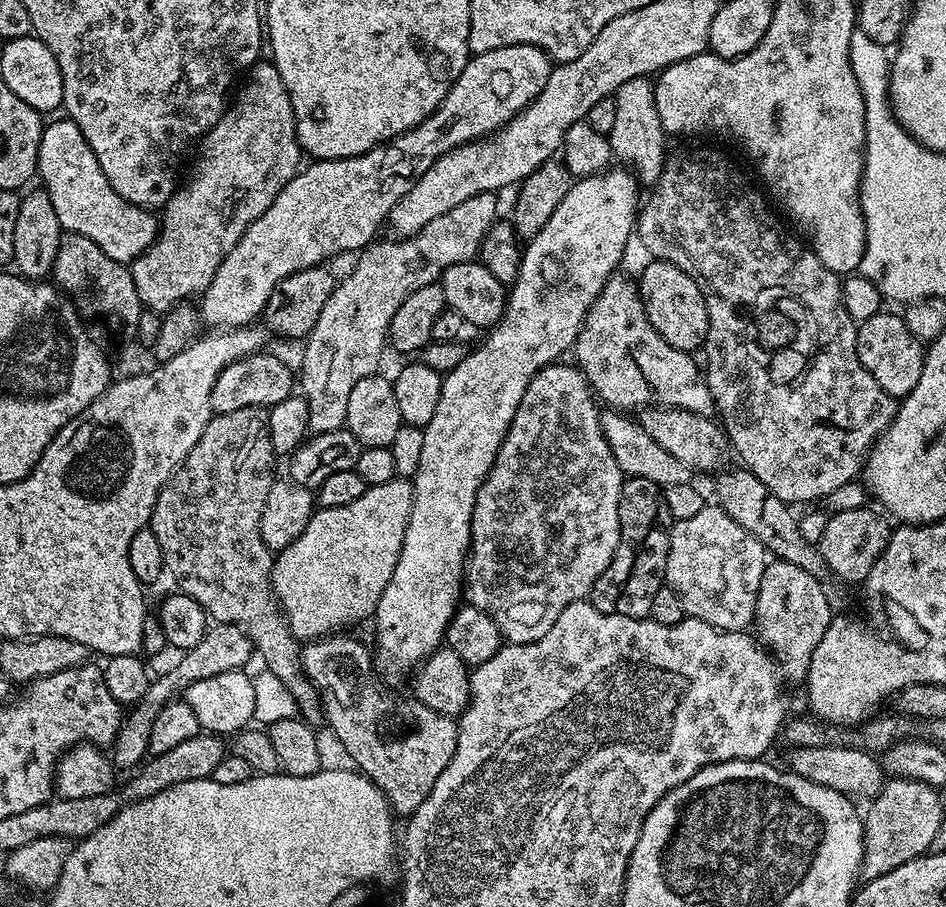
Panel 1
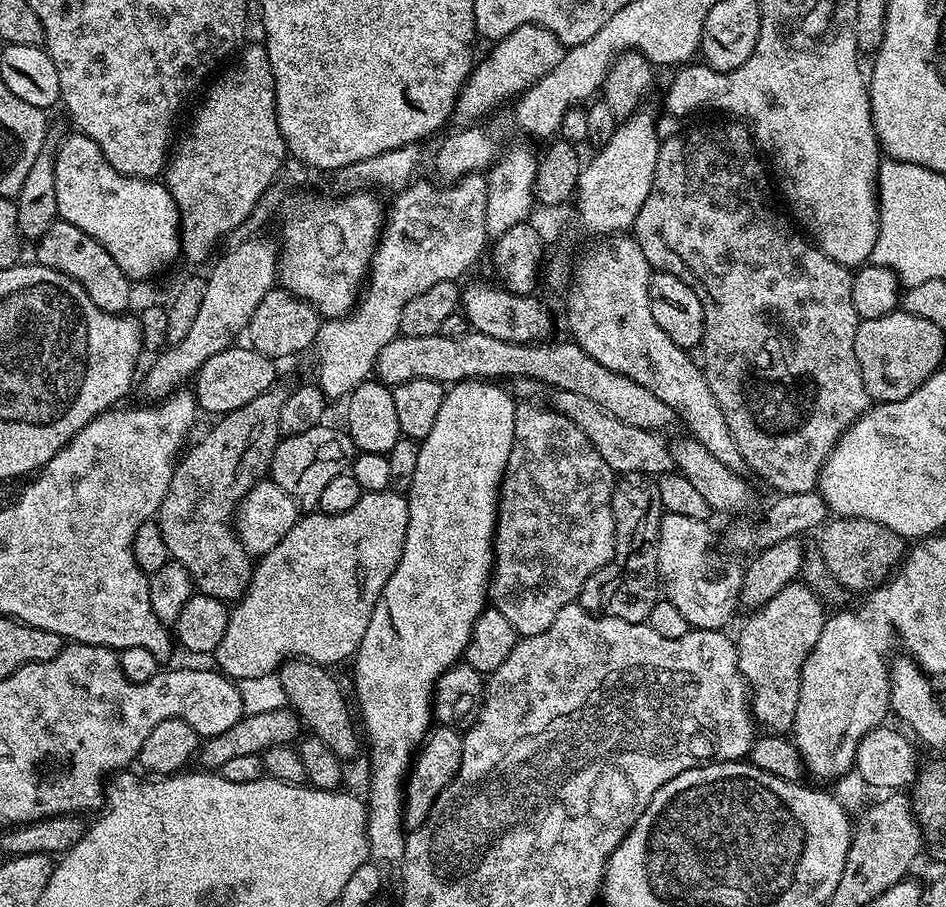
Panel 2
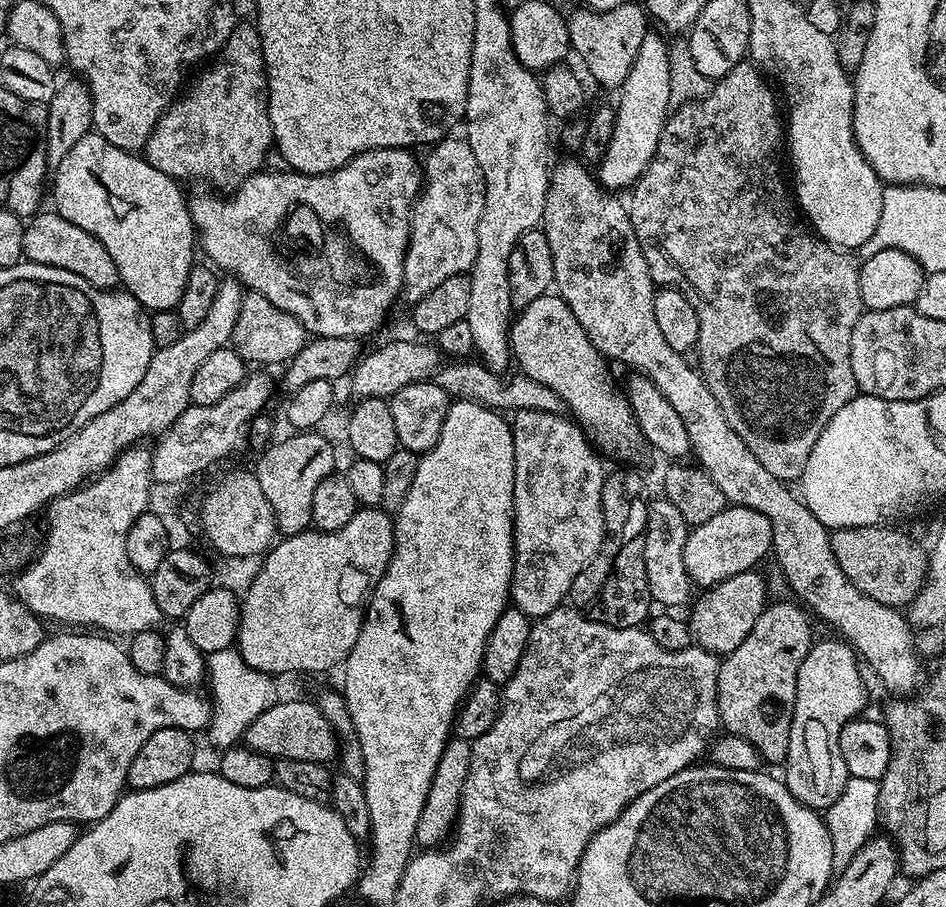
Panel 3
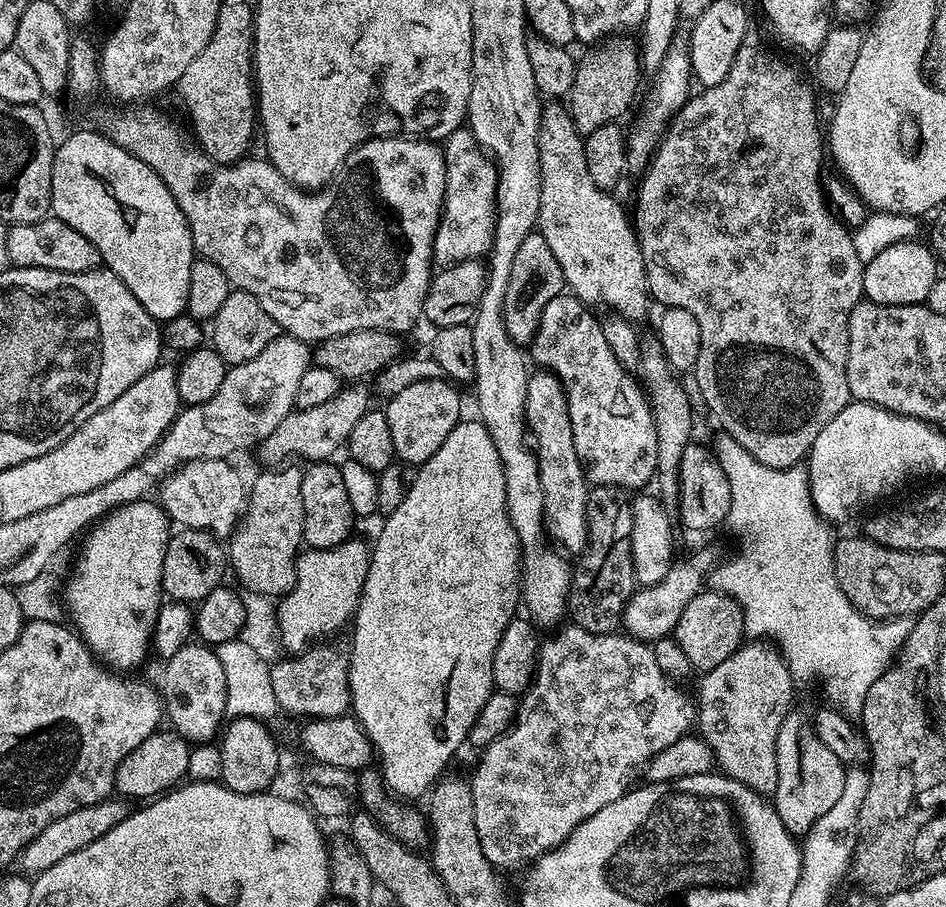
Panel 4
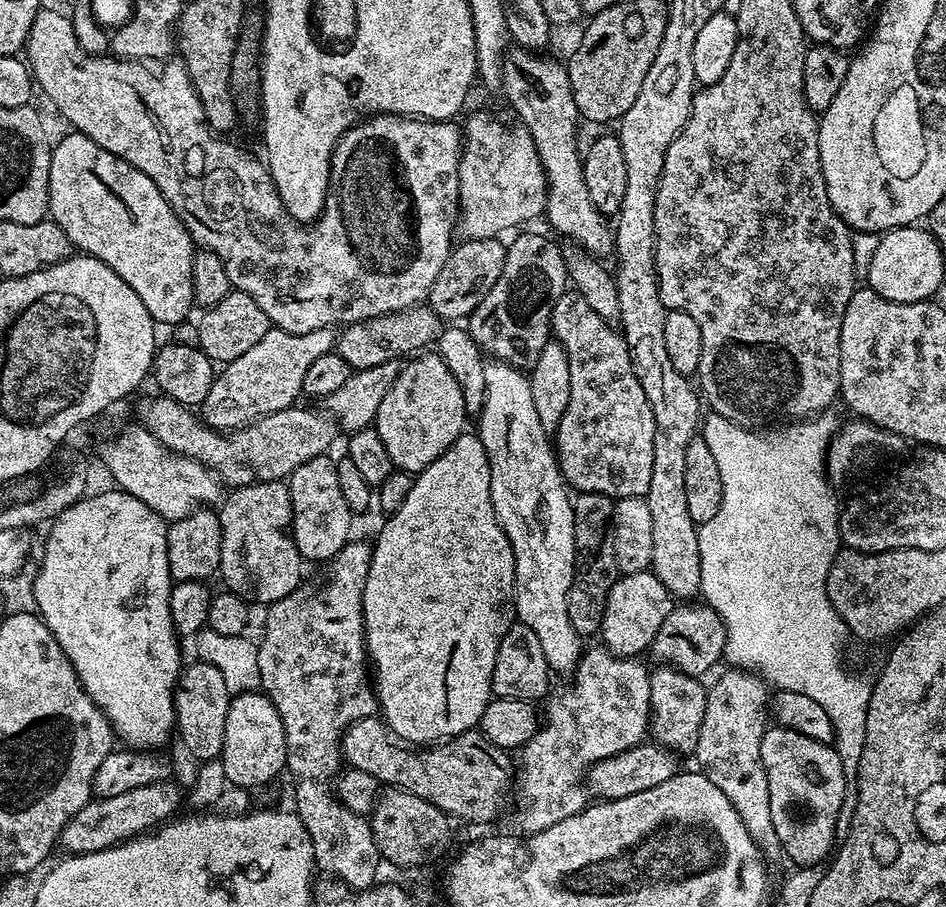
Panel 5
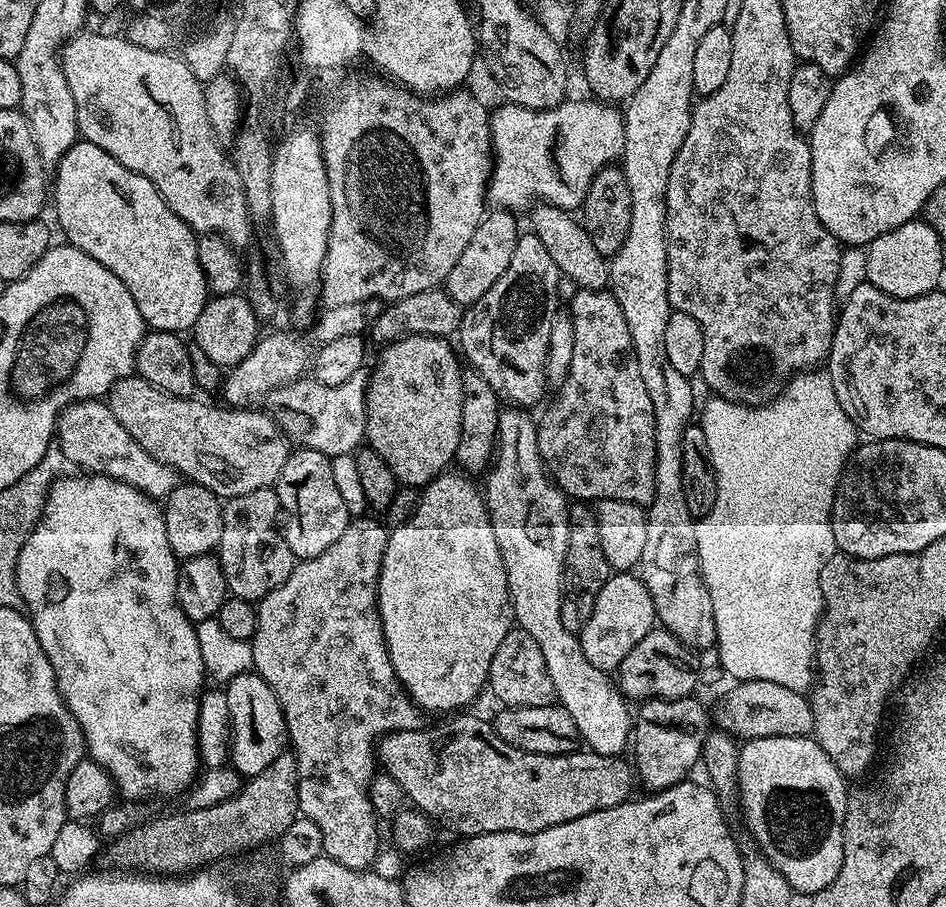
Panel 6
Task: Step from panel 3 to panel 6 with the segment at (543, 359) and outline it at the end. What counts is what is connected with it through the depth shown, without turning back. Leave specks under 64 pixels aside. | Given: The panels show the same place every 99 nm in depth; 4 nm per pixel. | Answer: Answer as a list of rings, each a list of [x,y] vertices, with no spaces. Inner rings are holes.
[[[582,288],[572,295],[570,315],[574,322],[574,358],[570,358],[570,370],[564,383],[559,385],[556,401],[545,410],[544,417],[539,417],[536,426],[538,450],[544,466],[561,492],[573,501],[625,500],[647,506],[656,489],[654,406],[640,377],[634,342],[630,342],[630,326],[626,326],[622,306],[618,306],[611,291]]]

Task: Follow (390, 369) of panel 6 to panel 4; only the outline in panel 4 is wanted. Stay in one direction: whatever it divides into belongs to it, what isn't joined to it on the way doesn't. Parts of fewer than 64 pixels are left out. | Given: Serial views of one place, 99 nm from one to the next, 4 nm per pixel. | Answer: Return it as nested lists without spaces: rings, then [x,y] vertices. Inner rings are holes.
[[[444,378],[414,382],[414,386],[406,386],[406,390],[387,401],[386,415],[390,422],[390,438],[394,438],[397,461],[413,466],[425,464],[434,450],[446,442],[450,430],[460,423],[462,413],[460,396],[455,388],[457,385],[447,382],[452,383]]]

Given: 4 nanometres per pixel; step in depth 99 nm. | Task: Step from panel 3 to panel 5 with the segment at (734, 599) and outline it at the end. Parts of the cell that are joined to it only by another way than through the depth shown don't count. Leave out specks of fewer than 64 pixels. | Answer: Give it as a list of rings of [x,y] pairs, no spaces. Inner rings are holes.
[[[688,602],[673,607],[666,620],[654,635],[650,655],[664,666],[671,666],[686,675],[704,678],[704,675],[724,660],[726,626],[715,610],[703,602]]]

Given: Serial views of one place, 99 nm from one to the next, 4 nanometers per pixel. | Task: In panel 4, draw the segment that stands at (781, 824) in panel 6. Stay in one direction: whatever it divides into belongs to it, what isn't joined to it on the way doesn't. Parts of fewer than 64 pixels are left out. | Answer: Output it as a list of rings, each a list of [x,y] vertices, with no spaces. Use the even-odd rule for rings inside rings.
[[[784,720],[778,732],[778,786],[774,793],[774,807],[789,832],[807,834],[818,818],[822,818],[822,814],[842,798],[846,768],[834,750],[827,748],[818,738],[815,728],[810,732],[792,732],[792,724],[796,724],[796,720]]]

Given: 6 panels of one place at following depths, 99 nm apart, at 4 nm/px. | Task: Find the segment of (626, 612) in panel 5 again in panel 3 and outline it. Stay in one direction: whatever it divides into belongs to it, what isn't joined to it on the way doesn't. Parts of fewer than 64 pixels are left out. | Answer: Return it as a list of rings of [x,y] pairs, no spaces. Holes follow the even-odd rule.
[[[726,506],[710,522],[695,525],[689,531],[684,547],[683,561],[692,582],[709,588],[733,577],[755,569],[764,555],[772,552],[772,523],[766,514],[749,508]]]

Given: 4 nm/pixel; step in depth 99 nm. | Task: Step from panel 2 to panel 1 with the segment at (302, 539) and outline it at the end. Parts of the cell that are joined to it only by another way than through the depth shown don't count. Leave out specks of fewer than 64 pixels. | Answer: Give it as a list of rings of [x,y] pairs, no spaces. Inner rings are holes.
[[[397,478],[390,482],[373,484],[365,487],[362,498],[350,502],[350,506],[330,506],[329,508],[317,507],[312,513],[310,522],[306,522],[306,530],[290,542],[280,552],[275,553],[272,562],[272,593],[276,595],[276,601],[280,604],[280,611],[288,619],[288,629],[292,631],[293,636],[301,642],[311,642],[318,640],[322,636],[331,636],[333,634],[343,633],[351,624],[356,624],[359,620],[364,620],[373,615],[382,598],[382,590],[386,590],[386,582],[390,582],[390,574],[394,574],[394,566],[398,566],[398,554],[402,554],[402,542],[406,538],[406,526],[410,522],[410,510],[412,509],[412,482],[408,478]],[[213,623],[208,633],[198,642],[198,646],[181,651],[180,661],[169,672],[164,672],[160,677],[153,679],[148,685],[146,694],[134,706],[136,712],[125,719],[119,736],[114,741],[116,756],[114,764],[117,769],[135,769],[149,755],[148,743],[150,742],[150,730],[154,726],[154,718],[158,718],[158,710],[166,706],[169,700],[177,699],[178,694],[186,691],[194,682],[202,682],[202,678],[214,678],[214,674],[226,674],[227,672],[239,672],[245,667],[251,656],[254,656],[254,645],[251,636],[241,630],[237,624]]]

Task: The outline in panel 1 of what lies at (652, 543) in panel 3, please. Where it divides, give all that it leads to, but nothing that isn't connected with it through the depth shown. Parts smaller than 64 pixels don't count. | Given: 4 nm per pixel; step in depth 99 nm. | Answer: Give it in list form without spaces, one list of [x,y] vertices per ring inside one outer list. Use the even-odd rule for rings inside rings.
[[[705,506],[698,510],[698,514],[694,514],[694,518],[675,521],[668,537],[670,546],[664,578],[667,587],[672,588],[681,600],[685,613],[693,620],[701,620],[724,632],[745,631],[756,618],[758,586],[764,577],[766,563],[764,544],[758,542],[758,538],[754,538],[750,530],[738,526],[738,522],[734,522],[734,518],[730,518],[730,514],[726,514],[719,506]]]

